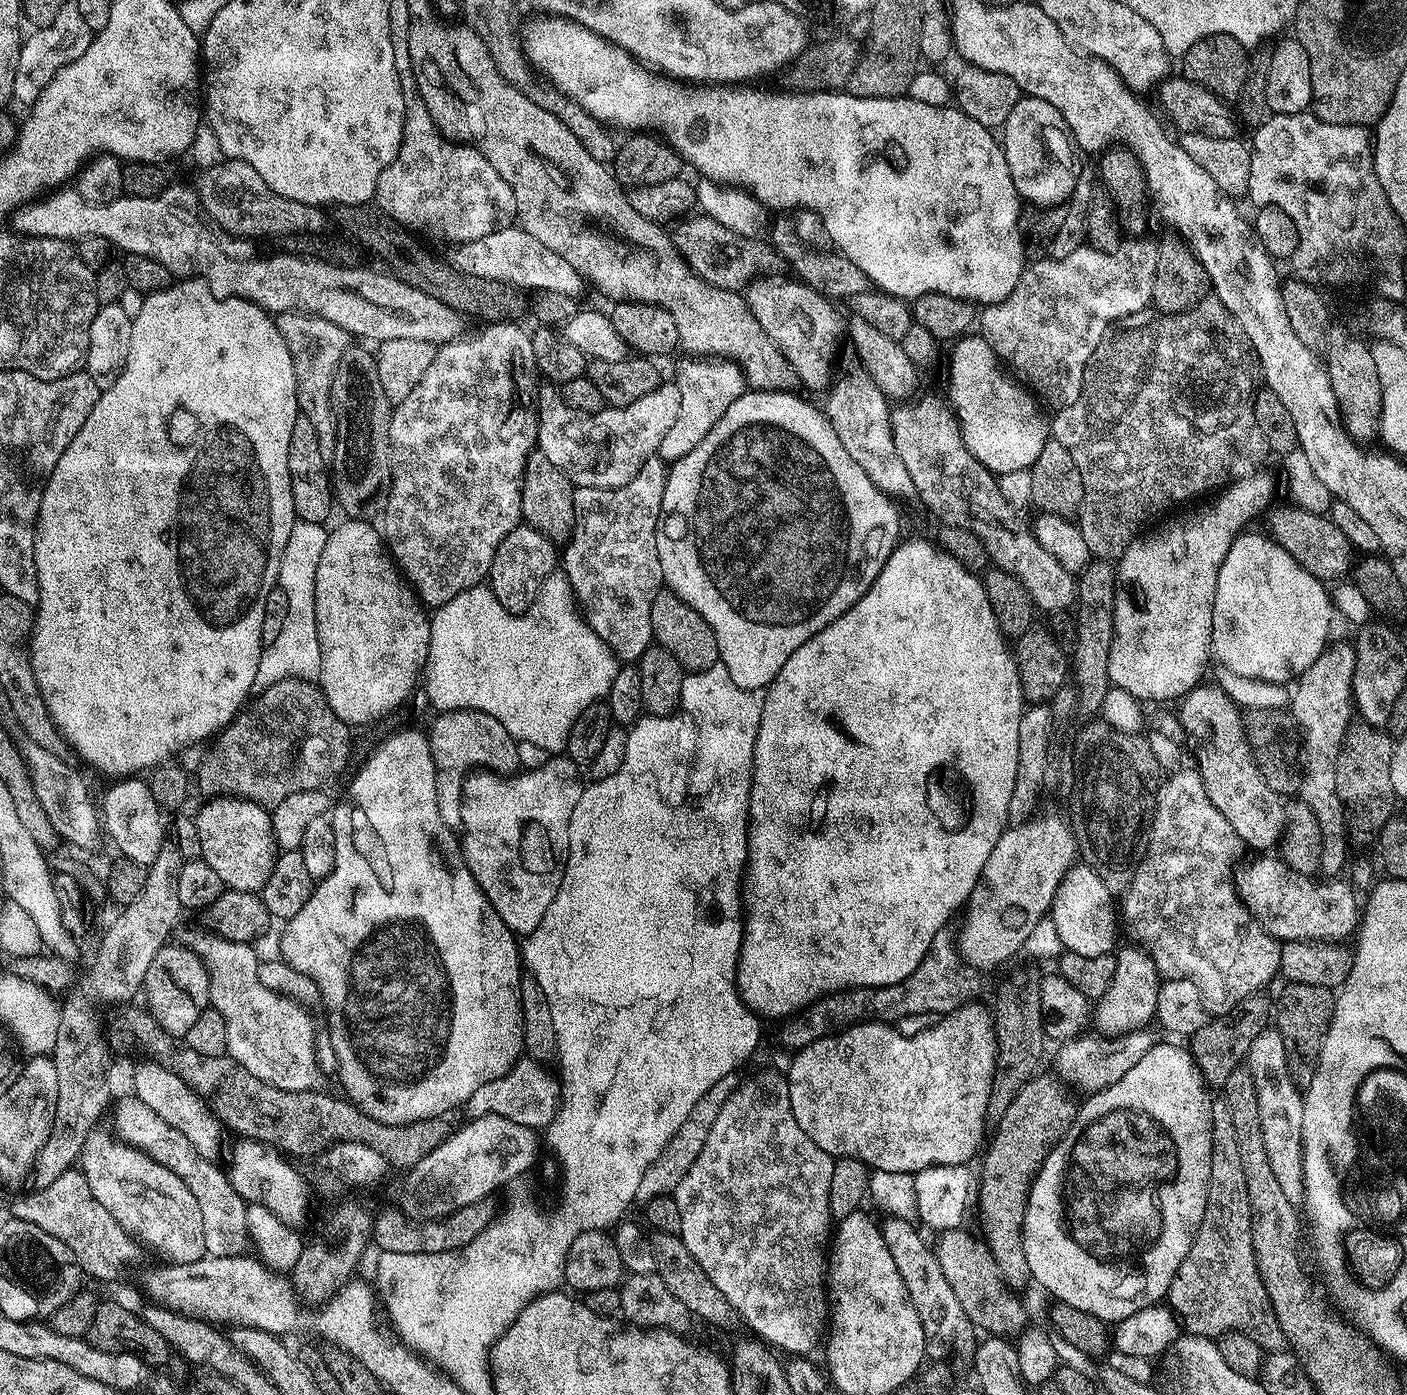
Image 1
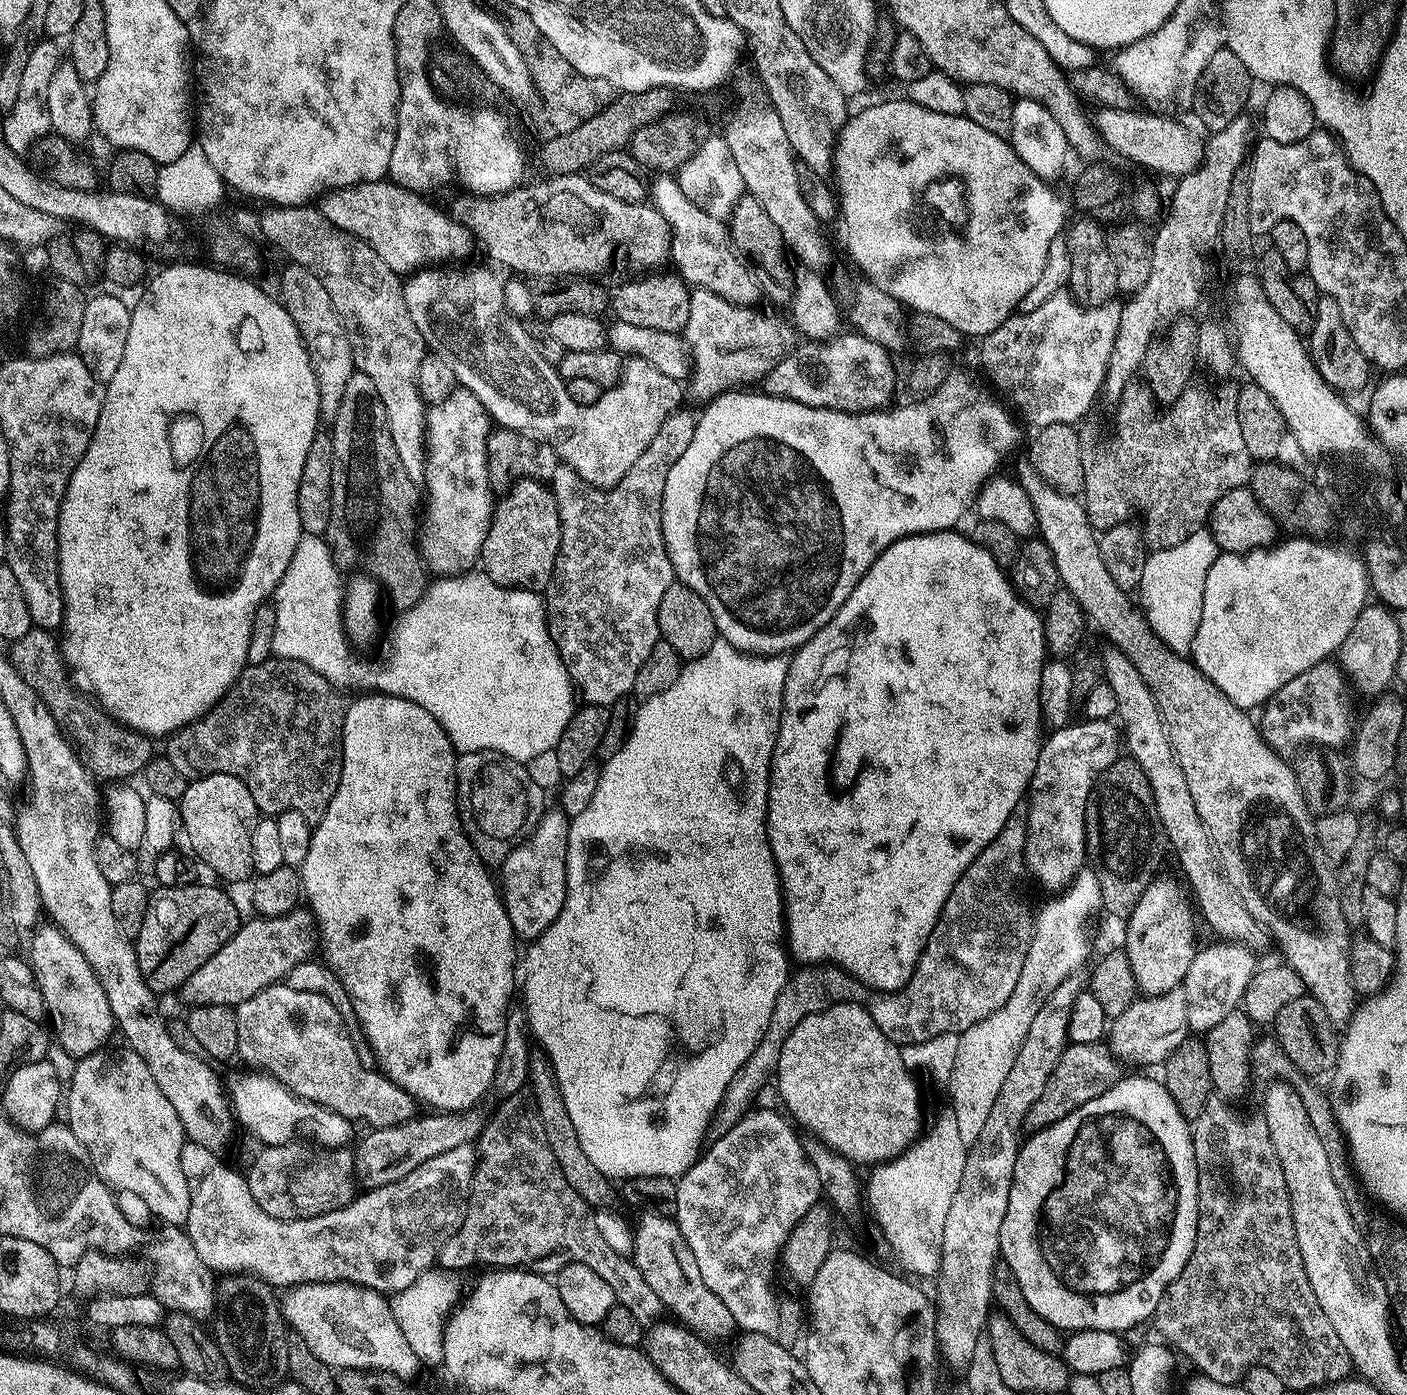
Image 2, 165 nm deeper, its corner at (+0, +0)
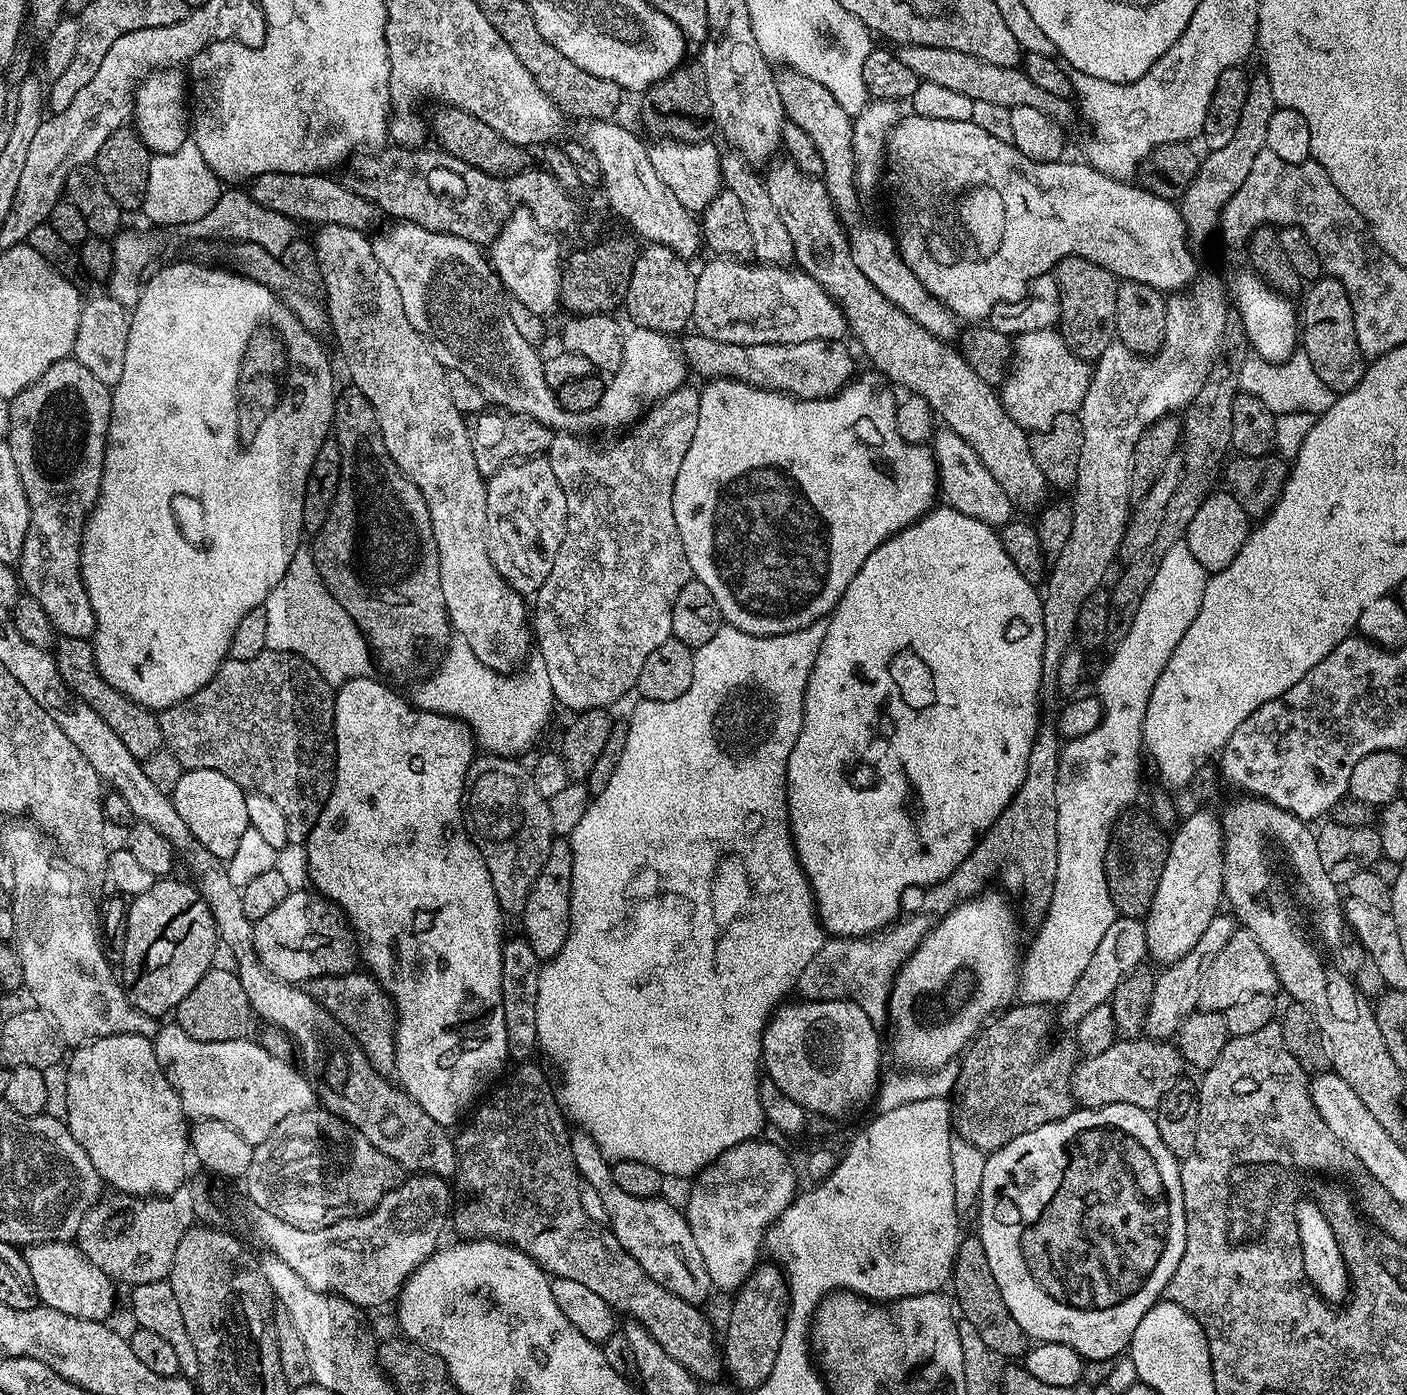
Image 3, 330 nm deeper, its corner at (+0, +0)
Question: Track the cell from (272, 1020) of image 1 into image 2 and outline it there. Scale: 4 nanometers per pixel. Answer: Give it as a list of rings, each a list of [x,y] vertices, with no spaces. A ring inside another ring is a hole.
[[[281,982],[272,984],[269,988],[263,988],[258,994],[254,994],[254,998],[246,998],[246,1002],[235,1005],[236,1021],[238,1022],[238,1056],[239,1059],[244,1059],[249,1064],[249,1069],[259,1070],[261,1073],[273,1076],[277,1082],[280,1083],[281,1088],[288,1088],[295,1095],[302,1100],[309,1100],[318,1106],[324,1106],[326,1110],[334,1110],[338,1114],[345,1116],[347,1120],[359,1122],[365,1120],[368,1123],[369,1129],[374,1128],[389,1128],[390,1126],[398,1126],[399,1124],[406,1124],[411,1120],[417,1119],[418,1101],[411,1096],[406,1090],[402,1090],[395,1082],[389,1080],[383,1072],[377,1070],[375,1067],[367,1068],[366,1065],[360,1061],[361,1053],[354,1046],[352,1041],[352,1032],[349,1025],[342,1018],[342,1014],[338,1014],[338,1010],[334,1010],[334,1006],[326,998],[322,998],[322,994],[302,994],[302,990],[290,990],[287,983]]]

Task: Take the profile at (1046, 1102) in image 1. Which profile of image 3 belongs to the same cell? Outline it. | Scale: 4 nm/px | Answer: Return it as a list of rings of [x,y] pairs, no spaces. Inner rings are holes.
[[[1151,1038],[1117,1039],[1110,1050],[1084,1056],[1072,1072],[1072,1098],[1080,1108],[1101,1108],[1111,1104],[1133,1104],[1156,1110],[1167,1092],[1177,1087],[1180,1071],[1185,1071],[1184,1057],[1175,1043]]]

